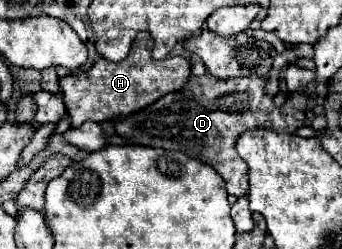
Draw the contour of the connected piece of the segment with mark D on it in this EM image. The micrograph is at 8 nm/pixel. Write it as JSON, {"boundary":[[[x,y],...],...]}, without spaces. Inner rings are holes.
{"boundary":[[[210,73],[202,77],[192,77],[178,93],[168,93],[154,101],[152,105],[130,113],[122,119],[114,119],[112,125],[120,137],[132,145],[162,147],[188,153],[190,157],[204,161],[216,169],[226,181],[228,195],[242,197],[248,191],[248,165],[236,151],[236,141],[248,129],[264,127],[276,133],[294,133],[306,119],[306,95],[302,91],[290,93],[282,107],[274,107],[272,97],[264,93],[264,77],[234,77],[218,81]],[[222,95],[222,107],[220,107]]]}

